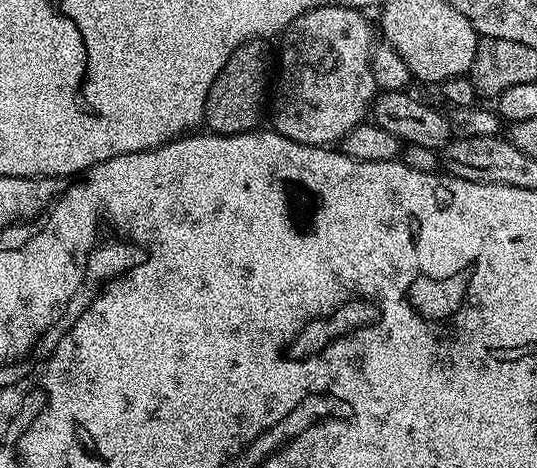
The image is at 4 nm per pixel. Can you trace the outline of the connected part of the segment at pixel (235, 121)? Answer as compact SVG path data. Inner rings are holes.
M251 38L237 47L225 63L220 75L214 80L206 99L204 124L216 136L243 134L256 130L260 125L259 119L265 113L275 63L273 49L262 38Z

